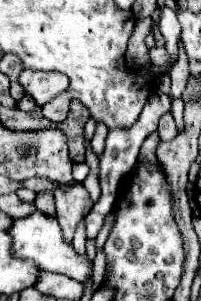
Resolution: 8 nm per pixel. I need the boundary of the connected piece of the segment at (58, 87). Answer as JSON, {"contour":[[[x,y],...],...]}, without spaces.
{"contour":[[[24,69],[18,77],[18,83],[24,87],[28,95],[34,97],[38,105],[46,105],[60,93],[68,91],[68,77],[58,71],[48,71],[48,73],[32,73],[30,69]]]}

